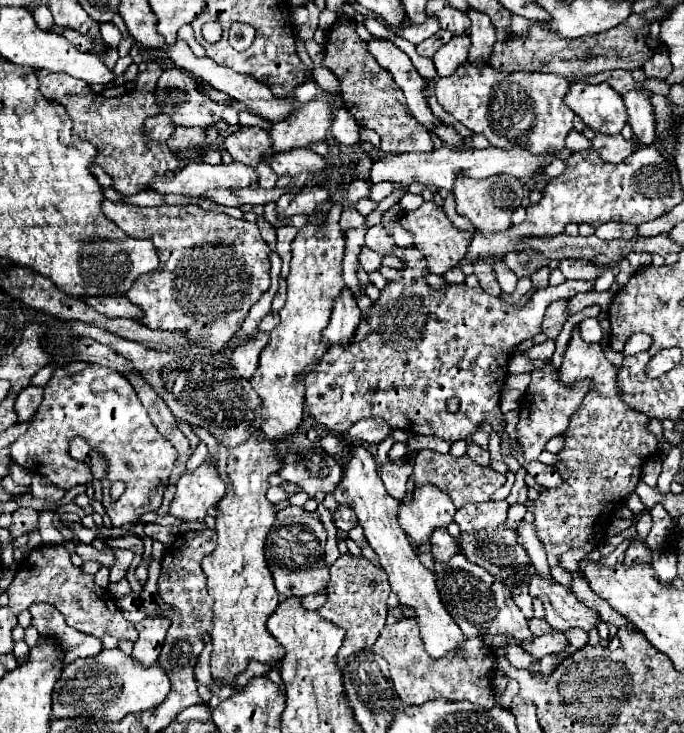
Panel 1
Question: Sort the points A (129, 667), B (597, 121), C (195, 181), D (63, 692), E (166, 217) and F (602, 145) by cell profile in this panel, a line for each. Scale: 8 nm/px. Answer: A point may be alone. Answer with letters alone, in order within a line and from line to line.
A D
B
C
E
F

